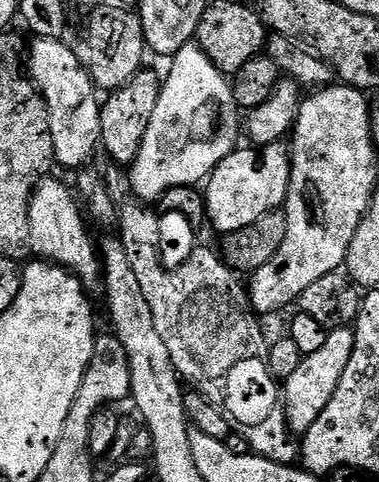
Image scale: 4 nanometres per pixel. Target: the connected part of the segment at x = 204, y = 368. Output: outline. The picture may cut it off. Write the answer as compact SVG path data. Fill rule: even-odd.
M111 164L110 167L104 169L104 176L106 178L106 184L109 186L110 196L113 198L118 216L117 228L120 228L119 237L122 245L125 246L125 254L128 255L129 263L132 264L133 274L136 275L137 282L140 283L141 291L144 293L145 302L149 305L149 310L152 311L153 322L157 325L157 334L161 334L161 342L165 342L165 346L169 350L169 354L173 358L176 368L179 369L179 375L194 391L199 392L209 402L213 402L213 406L217 406L217 410L221 410L225 414L225 418L229 422L232 433L239 435L241 438L245 438L249 442L252 453L256 456L264 456L267 460L272 460L278 464L294 465L296 461L300 459L301 448L297 443L296 437L293 435L290 428L287 427L287 415L283 409L283 402L281 399L281 384L280 381L273 378L273 374L269 370L267 365L267 347L269 344L268 337L263 337L263 332L259 329L260 321L257 319L256 313L253 311L250 297L246 287L237 280L238 275L234 272L234 269L228 267L226 261L215 251L215 253L203 246L203 244L196 245L194 252L192 252L190 258L175 271L169 271L162 265L159 257L159 216L148 208L146 203L135 197L131 190L131 180L128 173L121 169L118 165Z

